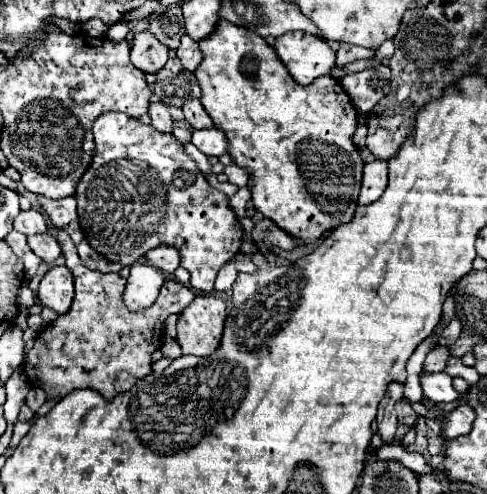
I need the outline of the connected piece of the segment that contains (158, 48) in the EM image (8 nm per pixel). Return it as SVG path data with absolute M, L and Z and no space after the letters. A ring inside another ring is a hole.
M148 30L134 34L132 40L132 64L142 70L142 72L150 72L156 74L156 70L160 70L164 66L164 62L168 60L168 46L164 46L160 40L156 40L156 36Z

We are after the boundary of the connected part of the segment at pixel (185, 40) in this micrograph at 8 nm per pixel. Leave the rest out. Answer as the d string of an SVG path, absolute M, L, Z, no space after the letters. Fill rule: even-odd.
M188 34L182 36L182 44L178 48L178 58L184 62L184 68L186 70L196 70L202 62L202 52L200 52L200 46L196 40L188 38Z

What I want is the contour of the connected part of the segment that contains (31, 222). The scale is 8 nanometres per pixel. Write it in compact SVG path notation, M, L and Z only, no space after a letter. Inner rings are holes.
M26 210L16 216L14 220L14 230L22 232L24 236L32 236L38 232L48 232L48 226L44 222L44 216L36 210Z

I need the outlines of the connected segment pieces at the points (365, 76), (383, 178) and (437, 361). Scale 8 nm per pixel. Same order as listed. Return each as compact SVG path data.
M384 64L370 66L356 74L346 74L340 84L362 114L368 114L390 92L390 68Z
M374 160L364 166L364 180L362 180L362 190L358 204L366 206L382 196L388 184L388 166L384 160Z
M436 346L428 356L426 356L426 362L424 362L424 370L428 372L442 372L446 368L446 362L450 358L450 352L446 346Z

